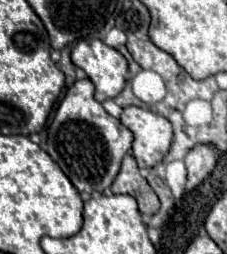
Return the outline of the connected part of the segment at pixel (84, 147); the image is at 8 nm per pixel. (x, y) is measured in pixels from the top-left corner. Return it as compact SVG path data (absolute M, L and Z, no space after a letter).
M90 79L76 81L68 87L58 111L48 127L48 147L46 153L58 163L72 185L82 193L104 191L112 185L120 171L122 157L130 151L132 133L120 119L114 119L104 111L104 107L94 99L94 85Z

